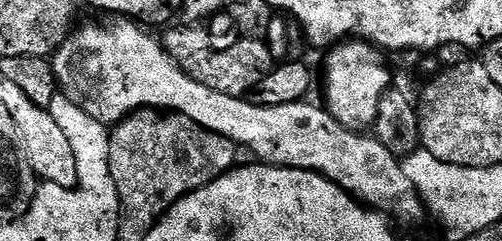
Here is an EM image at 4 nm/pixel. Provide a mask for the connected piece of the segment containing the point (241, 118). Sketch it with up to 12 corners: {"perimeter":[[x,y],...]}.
{"perimeter":[[78,26],[60,94],[106,125],[176,113],[364,206],[422,214],[398,156],[324,106],[258,107],[144,26]]}

